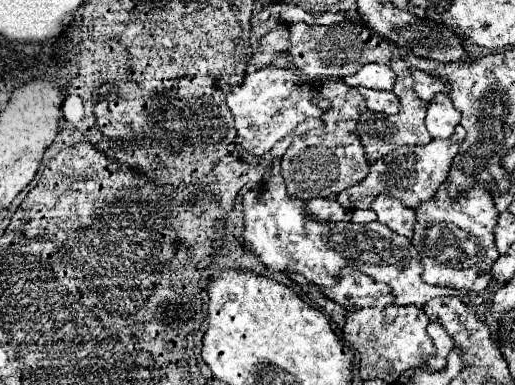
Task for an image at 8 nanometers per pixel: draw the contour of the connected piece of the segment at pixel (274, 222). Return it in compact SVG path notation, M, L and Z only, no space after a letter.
M279 159L273 161L273 171L269 181L257 183L243 197L243 247L255 253L261 263L271 271L301 273L307 281L319 287L333 287L337 275L343 267L355 267L361 273L389 285L393 301L397 305L417 305L423 307L429 299L439 295L463 297L467 291L453 291L445 287L427 285L421 281L423 265L415 253L415 247L407 237L397 235L387 229L387 225L373 221L365 225L357 223L321 223L307 219L301 199L291 199L285 191L285 181L281 177Z

